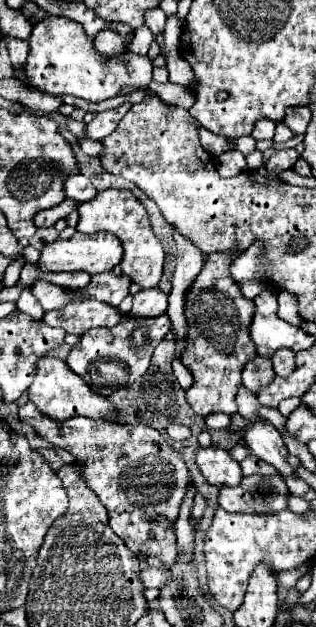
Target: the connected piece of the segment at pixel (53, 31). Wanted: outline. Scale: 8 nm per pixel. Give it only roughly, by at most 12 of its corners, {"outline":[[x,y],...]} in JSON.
{"outline":[[81,24],[33,26],[29,86],[87,102],[145,90],[151,60],[103,56]]}

